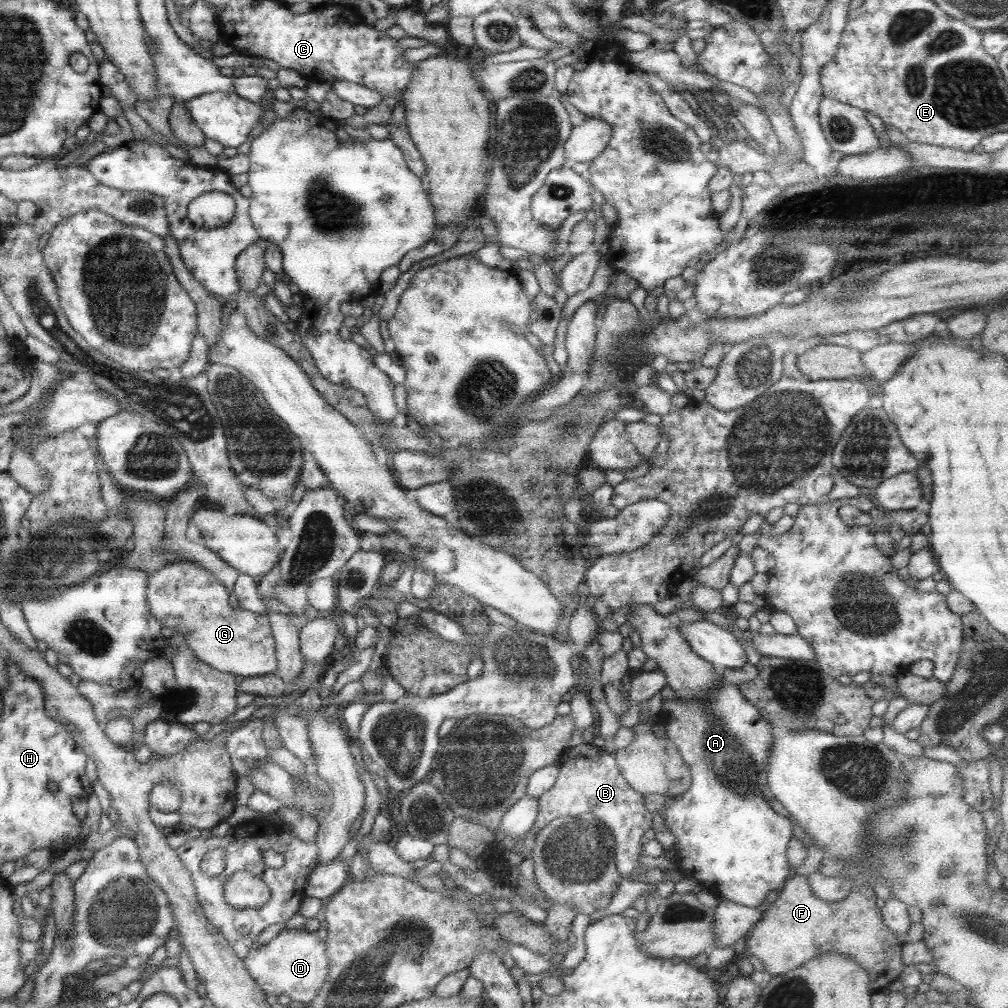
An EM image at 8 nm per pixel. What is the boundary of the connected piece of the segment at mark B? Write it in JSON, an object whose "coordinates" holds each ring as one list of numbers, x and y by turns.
{"coordinates":[[579,744,579,746,566,747,558,758,559,774,557,780,547,789,547,792,537,797,537,813,533,822,531,832,539,833,551,820,558,817,574,817,583,814,592,815,609,832,614,842,613,860,619,876,623,879,631,874,631,878,641,880,643,876,640,871,643,870,640,862,637,860,640,853,640,844,643,842,643,834,652,825,652,813,645,808,643,795,635,792,624,780,616,768,612,753,604,748,597,748,592,744]]}

